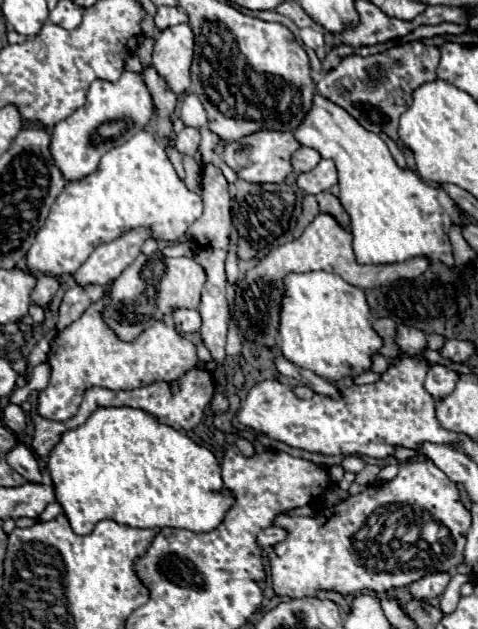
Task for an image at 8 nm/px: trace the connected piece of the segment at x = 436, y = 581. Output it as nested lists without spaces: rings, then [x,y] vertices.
[[[437,572],[437,574],[429,574],[417,582],[413,582],[409,586],[409,592],[413,598],[423,600],[423,602],[431,602],[433,598],[437,598],[439,594],[443,594],[443,590],[447,588],[449,582],[449,574]]]

